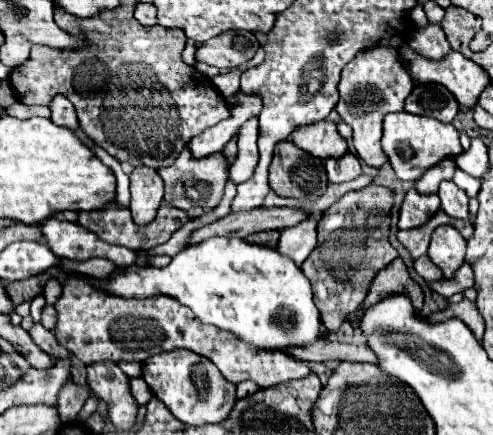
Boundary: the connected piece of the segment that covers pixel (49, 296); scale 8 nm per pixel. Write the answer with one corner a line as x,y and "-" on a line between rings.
48,279
48,283
44,285
44,297
46,297
46,301
54,303
56,295
60,295
60,281
58,279

